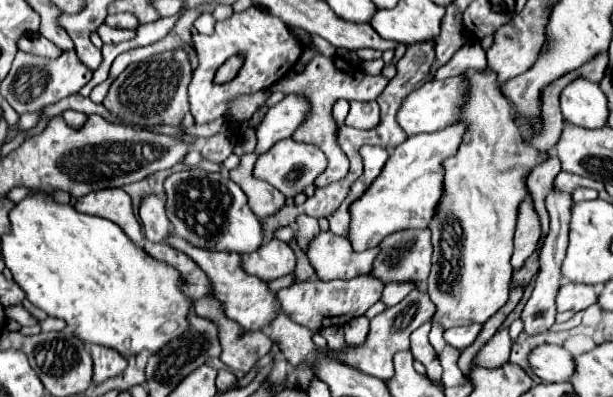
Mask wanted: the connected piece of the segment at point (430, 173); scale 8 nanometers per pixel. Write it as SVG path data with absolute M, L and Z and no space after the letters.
M455 123L437 133L413 135L393 149L373 185L365 191L363 197L359 197L349 207L351 213L349 239L355 251L377 247L379 241L403 229L429 227L429 221L433 221L433 213L437 213L437 201L441 201L441 193L445 193L443 161L457 153L465 129L469 129L469 125Z

